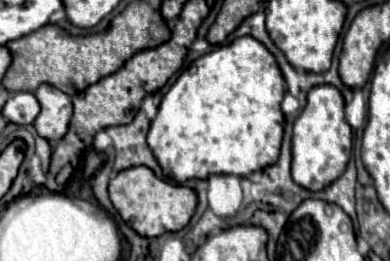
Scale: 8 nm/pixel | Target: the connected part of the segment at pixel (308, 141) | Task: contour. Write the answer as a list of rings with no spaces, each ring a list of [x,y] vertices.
[[[331,84],[313,86],[307,94],[307,106],[293,126],[293,162],[291,174],[299,186],[307,190],[321,190],[339,178],[351,156],[351,126],[345,118],[345,98],[341,90]]]

